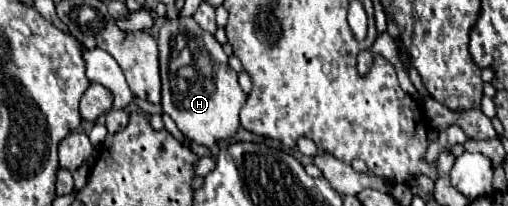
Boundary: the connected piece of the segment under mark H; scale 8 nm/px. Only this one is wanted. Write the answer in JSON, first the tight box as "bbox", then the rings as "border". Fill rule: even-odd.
{"bbox":[159,18,247,148],"border":[[[169,18],[159,32],[161,66],[161,108],[173,118],[177,128],[193,142],[213,148],[217,142],[233,138],[239,128],[239,110],[247,96],[237,82],[237,72],[227,64],[227,54],[213,34],[201,30],[193,18]]]}

